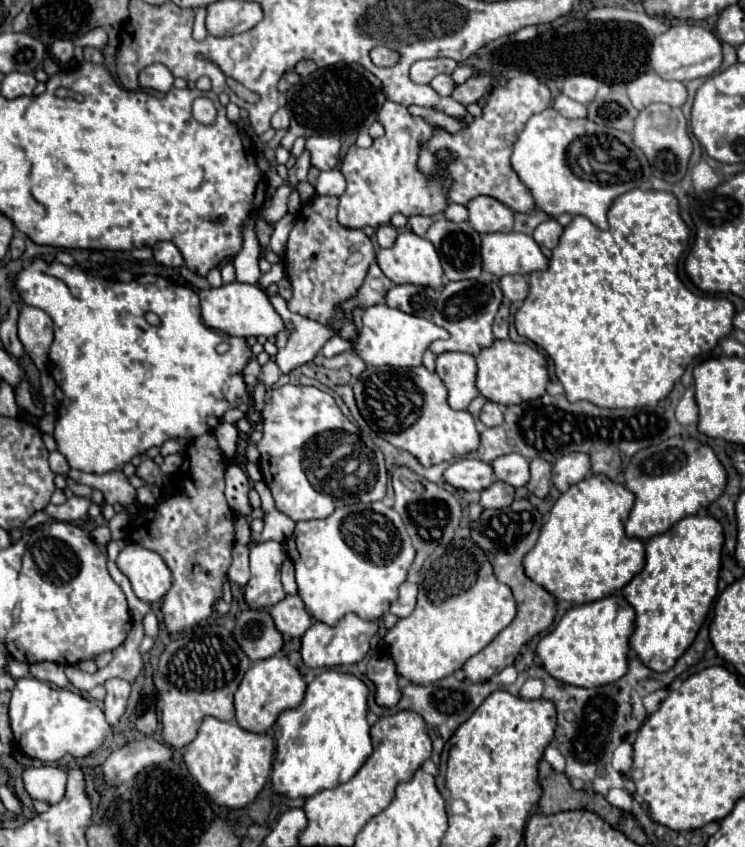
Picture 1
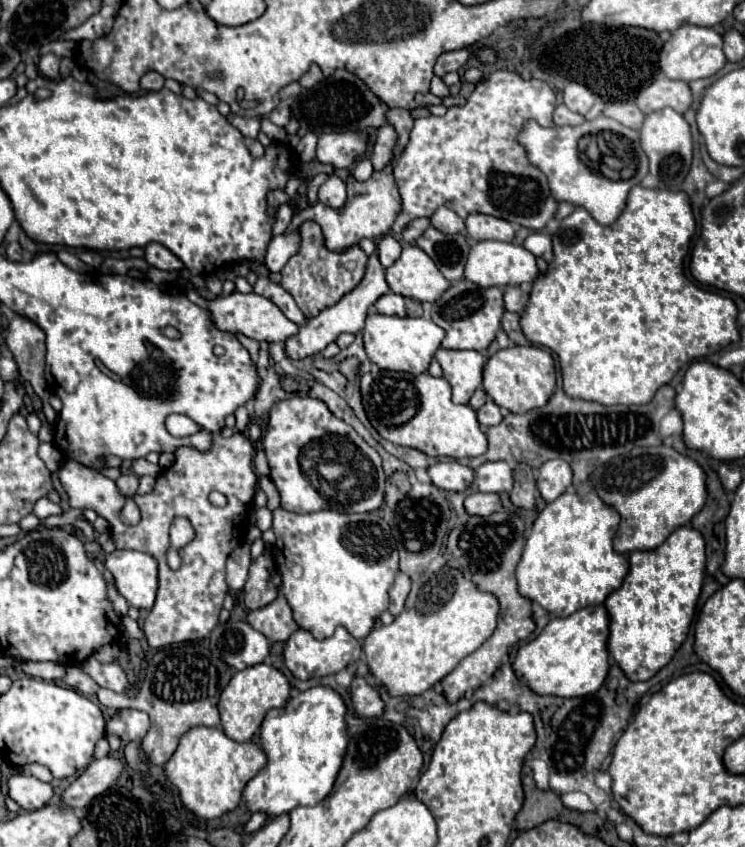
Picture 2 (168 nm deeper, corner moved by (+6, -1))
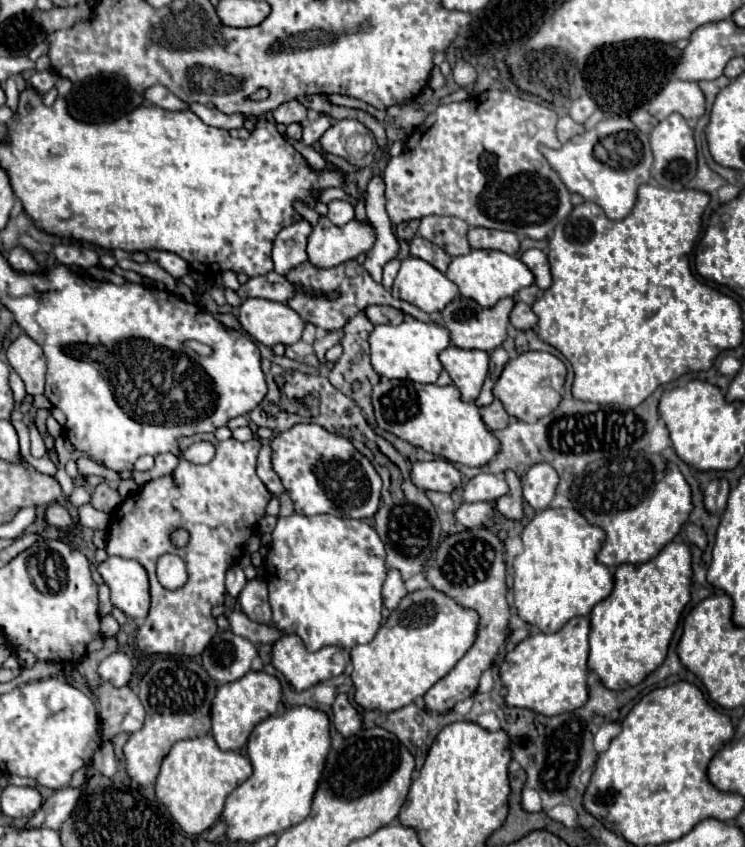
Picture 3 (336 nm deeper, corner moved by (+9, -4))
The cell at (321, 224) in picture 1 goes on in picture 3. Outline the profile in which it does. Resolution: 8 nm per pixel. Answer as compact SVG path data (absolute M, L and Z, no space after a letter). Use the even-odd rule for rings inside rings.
M348 260L348 262L342 262L334 268L316 268L312 266L310 262L304 262L296 268L292 268L288 274L286 274L286 280L290 280L290 284L296 286L296 292L294 296L286 302L294 312L298 312L306 322L312 322L314 326L326 330L326 332L332 332L332 330L340 330L348 318L352 318L356 312L364 310L366 306L372 306L372 304L388 304L388 306L394 306L422 322L432 322L430 316L422 310L418 310L416 306L408 304L408 302L402 302L402 300L396 300L392 298L390 292L386 292L384 286L378 286L370 274L366 272L366 268L362 264L358 264L356 260ZM330 292L338 292L338 298L326 298L326 294Z

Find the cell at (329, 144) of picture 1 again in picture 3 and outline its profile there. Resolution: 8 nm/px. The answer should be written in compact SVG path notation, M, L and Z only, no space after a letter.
M347 118L324 132L320 146L324 152L340 156L358 168L370 166L378 148L374 134L364 124Z

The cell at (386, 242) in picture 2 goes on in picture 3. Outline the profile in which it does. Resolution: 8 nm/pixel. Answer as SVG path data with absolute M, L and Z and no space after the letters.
M398 258L390 260L390 264L384 266L384 280L382 280L382 286L384 286L386 290L390 290L394 278L396 278L396 274L398 274L398 268L400 268L400 260L398 260Z

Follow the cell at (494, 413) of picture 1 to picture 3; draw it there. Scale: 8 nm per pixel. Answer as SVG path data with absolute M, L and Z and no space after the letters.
M494 400L492 404L480 408L480 416L482 416L484 424L486 424L490 430L506 428L506 426L508 426L508 420L510 420L510 416L506 414L504 406L502 406L498 400Z

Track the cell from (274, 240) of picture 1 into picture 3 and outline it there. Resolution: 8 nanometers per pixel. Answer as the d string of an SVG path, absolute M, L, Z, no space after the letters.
M320 216L308 240L310 262L318 268L332 268L374 246L374 228L370 222L350 220L344 226L330 224L328 216Z

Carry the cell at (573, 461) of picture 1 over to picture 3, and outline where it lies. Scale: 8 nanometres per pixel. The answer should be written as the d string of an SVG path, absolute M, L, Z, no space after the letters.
M534 464L522 478L524 498L534 510L546 510L554 500L560 478L550 464Z

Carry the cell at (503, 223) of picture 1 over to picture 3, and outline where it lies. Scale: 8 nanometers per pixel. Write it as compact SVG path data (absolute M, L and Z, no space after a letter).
M470 228L468 232L468 242L472 248L494 248L502 252L516 254L518 252L518 238L514 232L504 232L504 230L490 230L490 228Z

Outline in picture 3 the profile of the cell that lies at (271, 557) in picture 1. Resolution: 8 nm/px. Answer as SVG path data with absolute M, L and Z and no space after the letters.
M262 578L248 580L246 588L238 596L238 602L248 618L270 624L272 610L270 610L270 602L268 602L268 586Z

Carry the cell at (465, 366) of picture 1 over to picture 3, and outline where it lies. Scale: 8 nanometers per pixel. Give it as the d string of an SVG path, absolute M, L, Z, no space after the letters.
M448 346L444 352L440 352L440 362L450 374L452 384L460 390L462 400L474 402L488 374L488 352Z

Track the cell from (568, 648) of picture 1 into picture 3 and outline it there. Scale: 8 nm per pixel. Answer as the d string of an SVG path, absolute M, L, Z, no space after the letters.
M586 616L572 618L554 634L534 632L506 654L500 666L500 678L508 688L508 706L528 708L544 716L572 712L588 700L588 634L590 620Z

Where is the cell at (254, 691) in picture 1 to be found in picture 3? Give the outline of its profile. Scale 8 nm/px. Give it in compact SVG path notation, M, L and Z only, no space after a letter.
M248 672L242 680L234 680L234 684L218 686L216 698L212 700L212 736L222 750L240 750L250 732L258 722L278 712L282 702L282 686L276 676L266 672Z

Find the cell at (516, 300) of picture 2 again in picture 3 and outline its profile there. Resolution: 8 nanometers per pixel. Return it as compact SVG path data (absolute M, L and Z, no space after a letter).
M516 302L512 312L510 312L510 324L514 328L520 328L520 330L528 330L528 328L534 328L536 324L536 314L532 312L532 308L524 302Z

